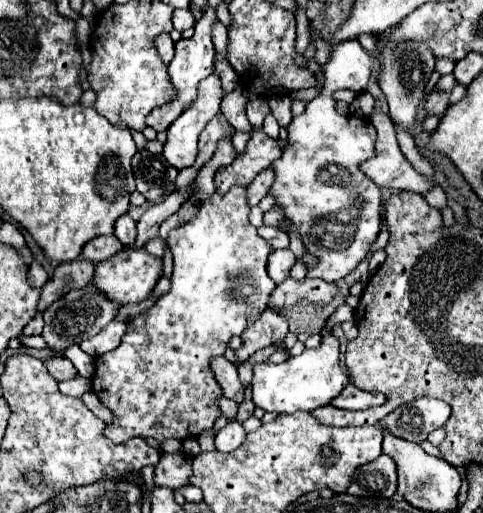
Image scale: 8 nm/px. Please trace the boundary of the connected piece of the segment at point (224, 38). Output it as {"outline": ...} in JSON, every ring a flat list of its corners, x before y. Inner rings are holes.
{"outline":[[216,23,216,27,212,29,212,39,214,39,214,45,216,45,216,51,222,53,226,57,226,45,228,45,228,29,224,23]]}

